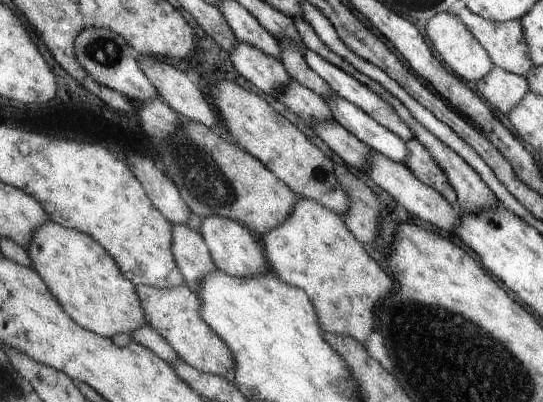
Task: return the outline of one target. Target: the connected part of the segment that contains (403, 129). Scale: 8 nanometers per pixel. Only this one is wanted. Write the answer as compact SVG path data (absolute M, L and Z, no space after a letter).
M306 49L303 58L324 81L327 81L327 84L338 96L356 104L356 107L362 108L368 115L372 116L372 119L383 124L391 132L395 132L405 142L414 138L412 130L396 113L392 105L374 93L367 85L360 83L355 77L348 75L333 63L322 59L312 50Z

